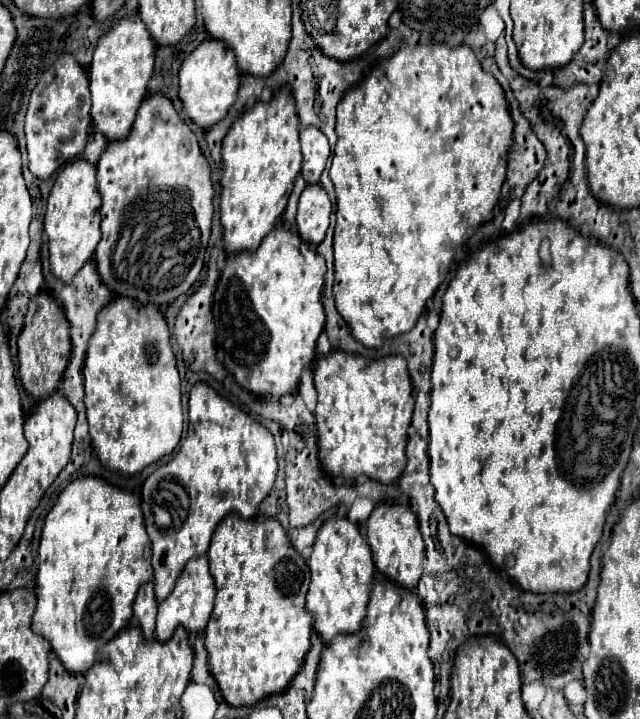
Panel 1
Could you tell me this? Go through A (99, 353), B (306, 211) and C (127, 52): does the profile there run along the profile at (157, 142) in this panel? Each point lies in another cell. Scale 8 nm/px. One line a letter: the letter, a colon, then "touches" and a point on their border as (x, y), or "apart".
A: touches (138, 300)
B: apart
C: touches (133, 122)

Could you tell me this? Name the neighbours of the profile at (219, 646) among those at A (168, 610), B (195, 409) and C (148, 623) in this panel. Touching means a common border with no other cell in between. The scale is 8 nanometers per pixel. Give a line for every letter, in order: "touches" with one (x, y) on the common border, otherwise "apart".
A: touches (215, 590)
B: touches (223, 518)
C: apart

